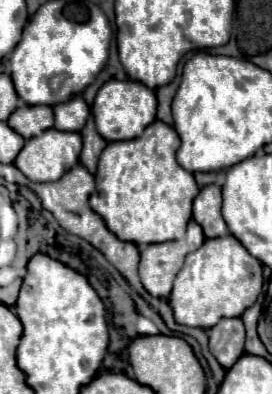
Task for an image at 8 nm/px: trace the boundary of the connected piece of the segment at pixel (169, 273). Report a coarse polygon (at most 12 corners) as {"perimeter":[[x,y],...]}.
{"perimeter":[[190,220],[182,240],[148,244],[140,280],[156,298],[168,298],[184,258],[204,244]]}

